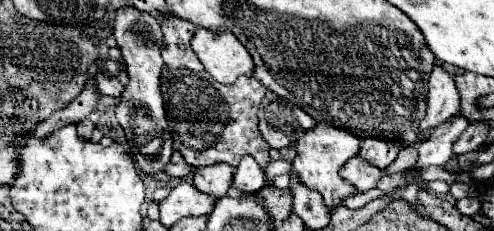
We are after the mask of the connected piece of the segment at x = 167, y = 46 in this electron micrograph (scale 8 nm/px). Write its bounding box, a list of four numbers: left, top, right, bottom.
[160,17,270,169]

